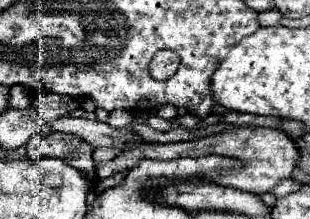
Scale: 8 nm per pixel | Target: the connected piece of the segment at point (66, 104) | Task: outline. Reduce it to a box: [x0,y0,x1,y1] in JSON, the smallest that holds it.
[32,93,81,120]

